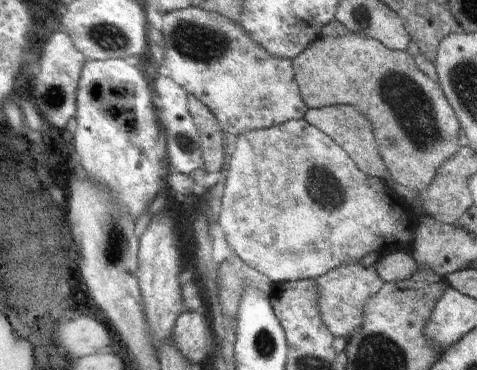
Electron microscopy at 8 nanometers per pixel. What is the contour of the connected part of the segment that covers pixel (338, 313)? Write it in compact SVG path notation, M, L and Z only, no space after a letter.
M359 263L340 265L314 280L319 286L319 311L322 320L335 337L348 337L352 330L362 327L364 303L385 283L375 271L375 265L363 268Z

